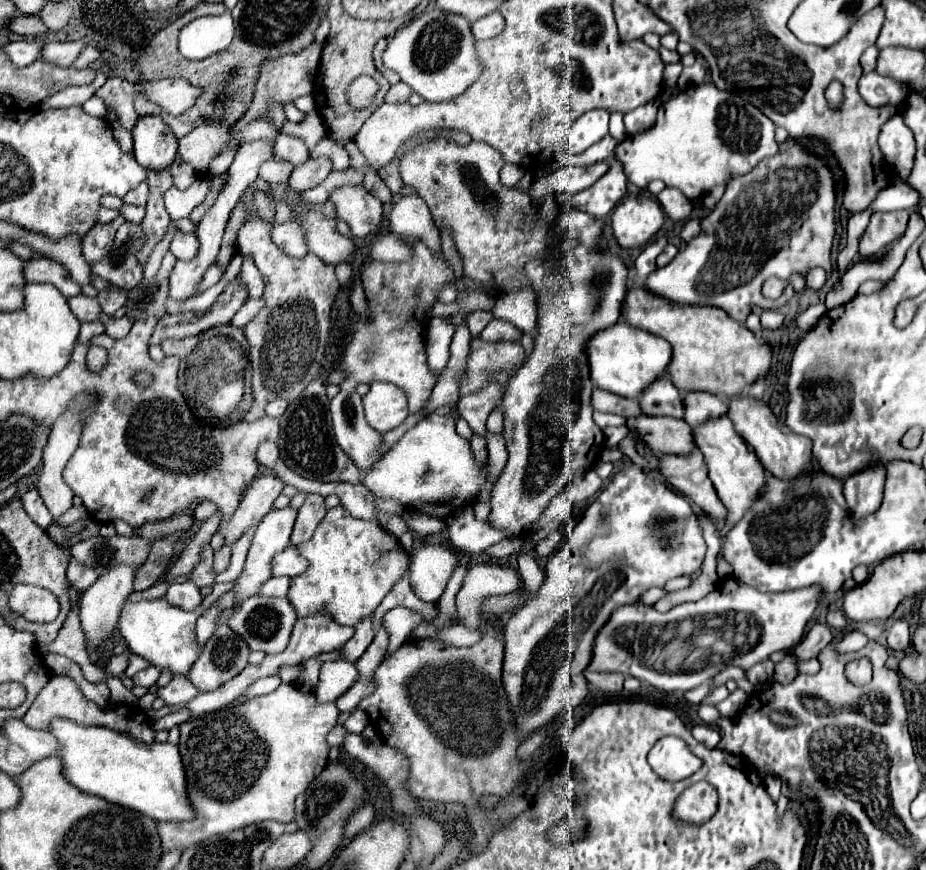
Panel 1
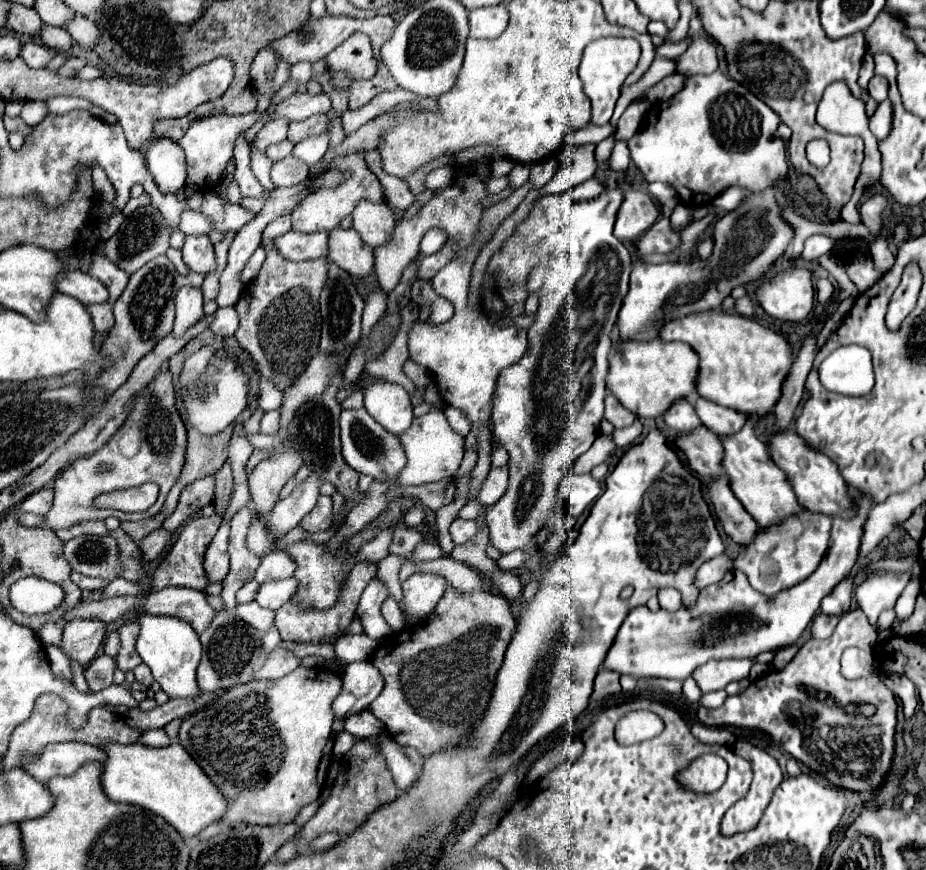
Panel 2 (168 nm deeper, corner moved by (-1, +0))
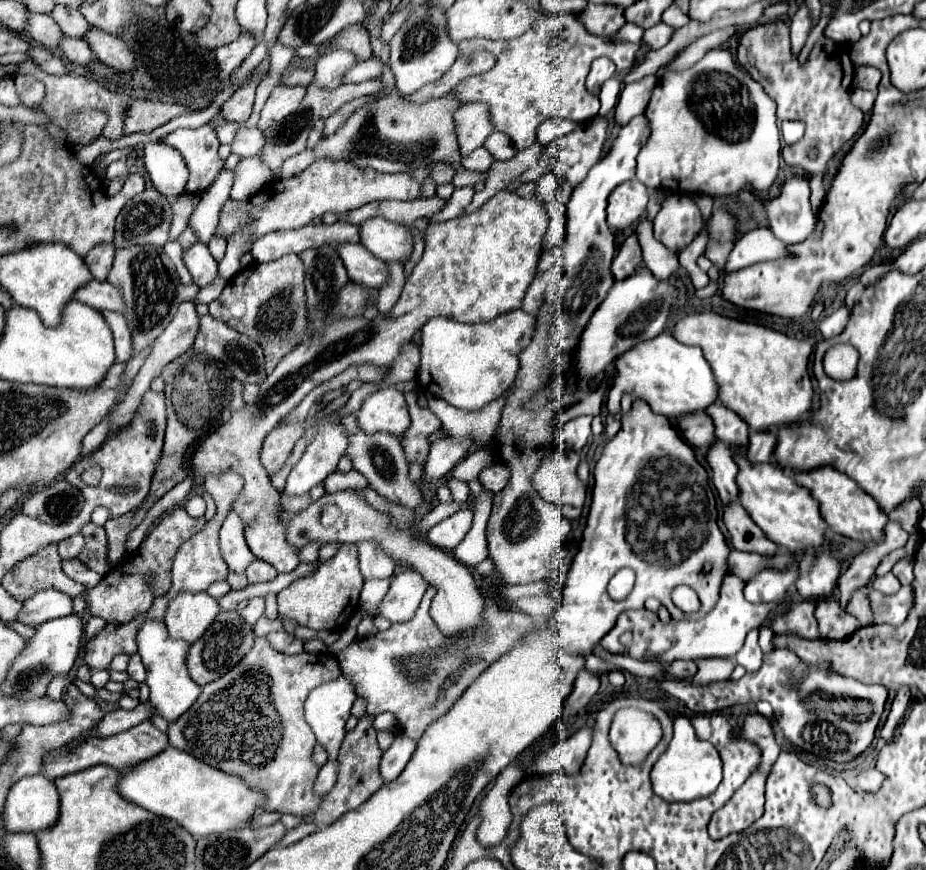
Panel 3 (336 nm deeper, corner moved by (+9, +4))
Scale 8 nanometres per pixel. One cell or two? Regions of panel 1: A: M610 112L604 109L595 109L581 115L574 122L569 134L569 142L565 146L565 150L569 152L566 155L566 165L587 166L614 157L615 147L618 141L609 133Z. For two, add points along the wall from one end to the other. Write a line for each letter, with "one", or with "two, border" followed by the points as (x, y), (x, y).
A: two, border (608, 133), (598, 142), (590, 145), (580, 153), (569, 155)

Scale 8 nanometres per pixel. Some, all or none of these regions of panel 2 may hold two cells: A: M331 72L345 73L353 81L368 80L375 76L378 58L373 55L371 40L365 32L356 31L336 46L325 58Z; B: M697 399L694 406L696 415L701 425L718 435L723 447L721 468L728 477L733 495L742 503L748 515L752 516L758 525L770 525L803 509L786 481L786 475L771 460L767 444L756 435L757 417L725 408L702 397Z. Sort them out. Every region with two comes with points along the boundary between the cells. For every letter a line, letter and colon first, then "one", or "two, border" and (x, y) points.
A: one
B: two, border (746, 415), (741, 428), (731, 434), (718, 436)

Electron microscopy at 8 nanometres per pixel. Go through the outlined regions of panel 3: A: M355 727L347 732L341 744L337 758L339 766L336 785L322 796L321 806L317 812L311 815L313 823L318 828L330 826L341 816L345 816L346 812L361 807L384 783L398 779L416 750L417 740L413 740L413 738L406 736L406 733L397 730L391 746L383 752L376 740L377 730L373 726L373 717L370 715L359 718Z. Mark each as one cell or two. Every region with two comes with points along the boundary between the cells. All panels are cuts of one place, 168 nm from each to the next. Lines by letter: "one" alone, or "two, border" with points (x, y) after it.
A: two, border (383, 752), (378, 769), (381, 778), (385, 782)

